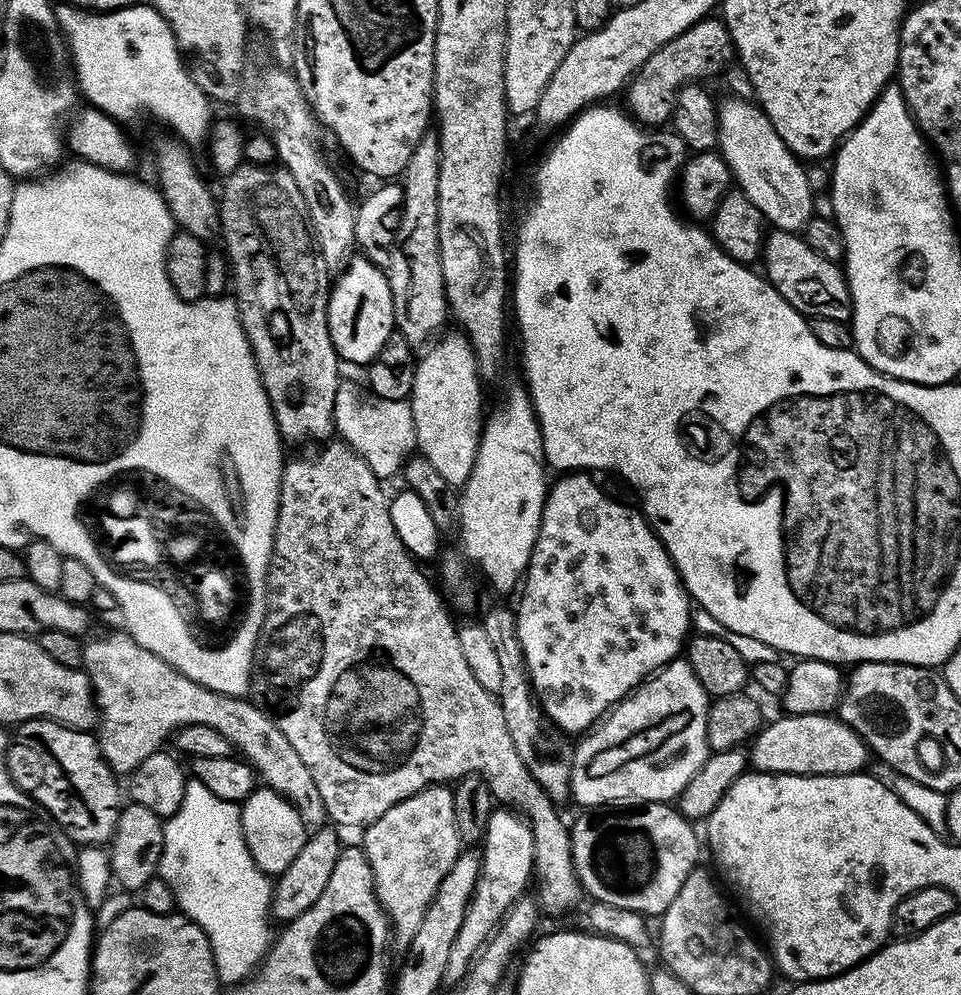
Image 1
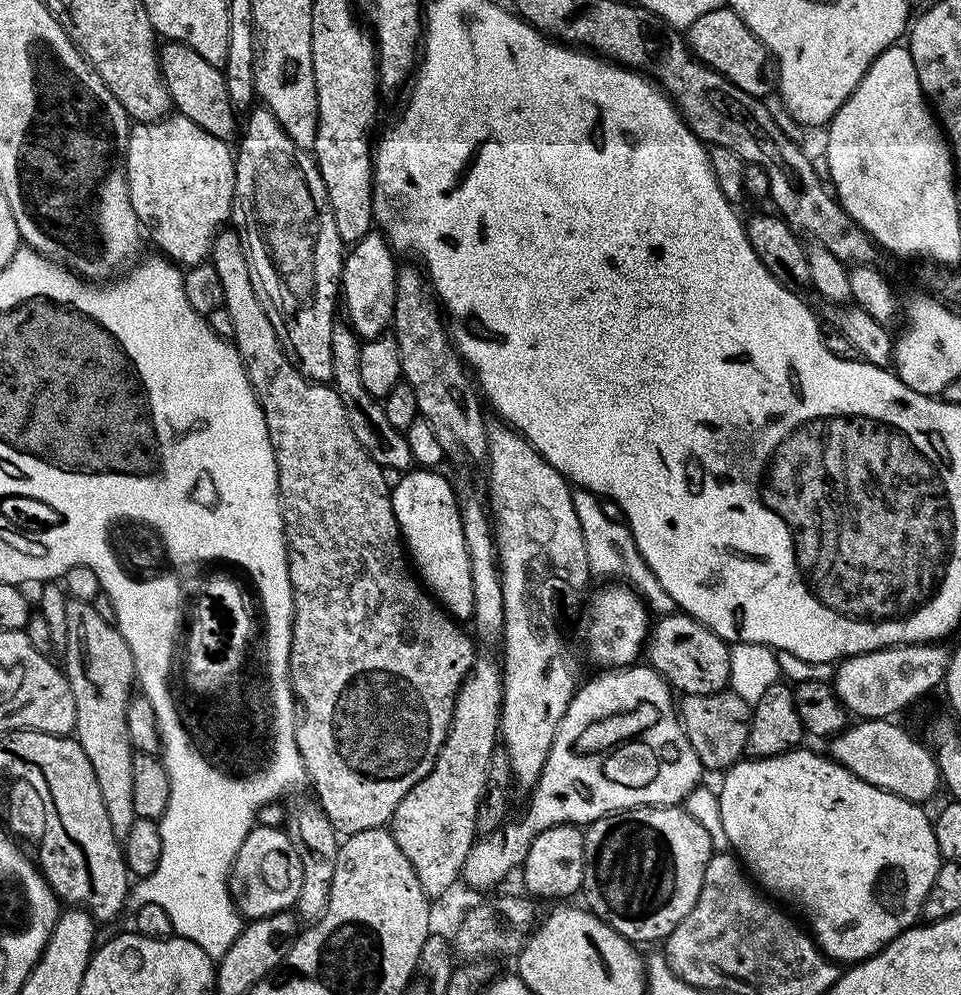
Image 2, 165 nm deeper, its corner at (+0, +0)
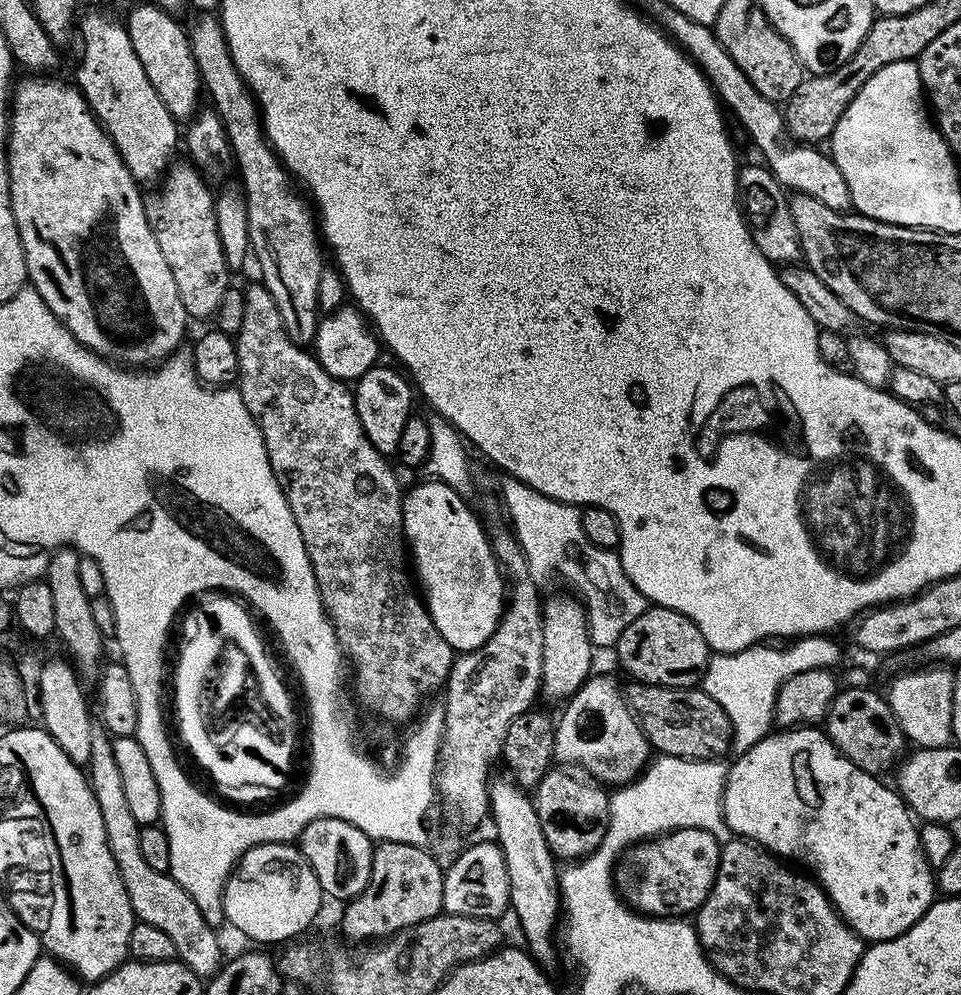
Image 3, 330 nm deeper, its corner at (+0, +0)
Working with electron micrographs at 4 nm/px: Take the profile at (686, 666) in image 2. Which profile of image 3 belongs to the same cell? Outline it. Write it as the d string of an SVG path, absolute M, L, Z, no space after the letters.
M648 606L645 612L632 616L630 626L618 638L614 655L633 681L667 688L697 687L710 667L710 649L702 630L686 614L659 606Z

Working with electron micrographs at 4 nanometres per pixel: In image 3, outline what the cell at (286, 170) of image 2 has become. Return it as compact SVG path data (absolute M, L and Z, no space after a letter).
M201 12L193 17L192 25L189 23L186 28L190 50L194 54L194 60L198 62L203 91L206 93L207 99L208 96L212 99L211 107L222 118L222 126L226 130L228 141L232 147L235 167L236 164L240 167L238 180L245 195L245 206L248 208L250 252L254 260L256 256L256 264L260 267L261 277L259 276L259 279L264 287L270 290L274 302L278 302L278 314L282 314L286 334L290 334L292 341L298 345L311 345L316 337L318 323L319 275L322 274L326 265L326 260L320 257L322 236L318 231L317 217L314 215L309 201L303 195L300 197L296 193L297 185L294 183L292 173L284 167L276 151L268 143L268 137L264 135L260 105L257 104L251 88L242 78L242 74L234 66L234 58L230 54L228 43L224 37L224 25L212 12Z

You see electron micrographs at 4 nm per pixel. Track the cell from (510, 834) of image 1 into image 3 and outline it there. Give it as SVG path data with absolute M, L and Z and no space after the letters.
M552 596L543 601L544 625L542 626L542 678L540 679L540 691L543 699L567 701L583 686L588 679L592 668L592 652L594 645L588 633L588 614L583 603L579 604L572 596Z

